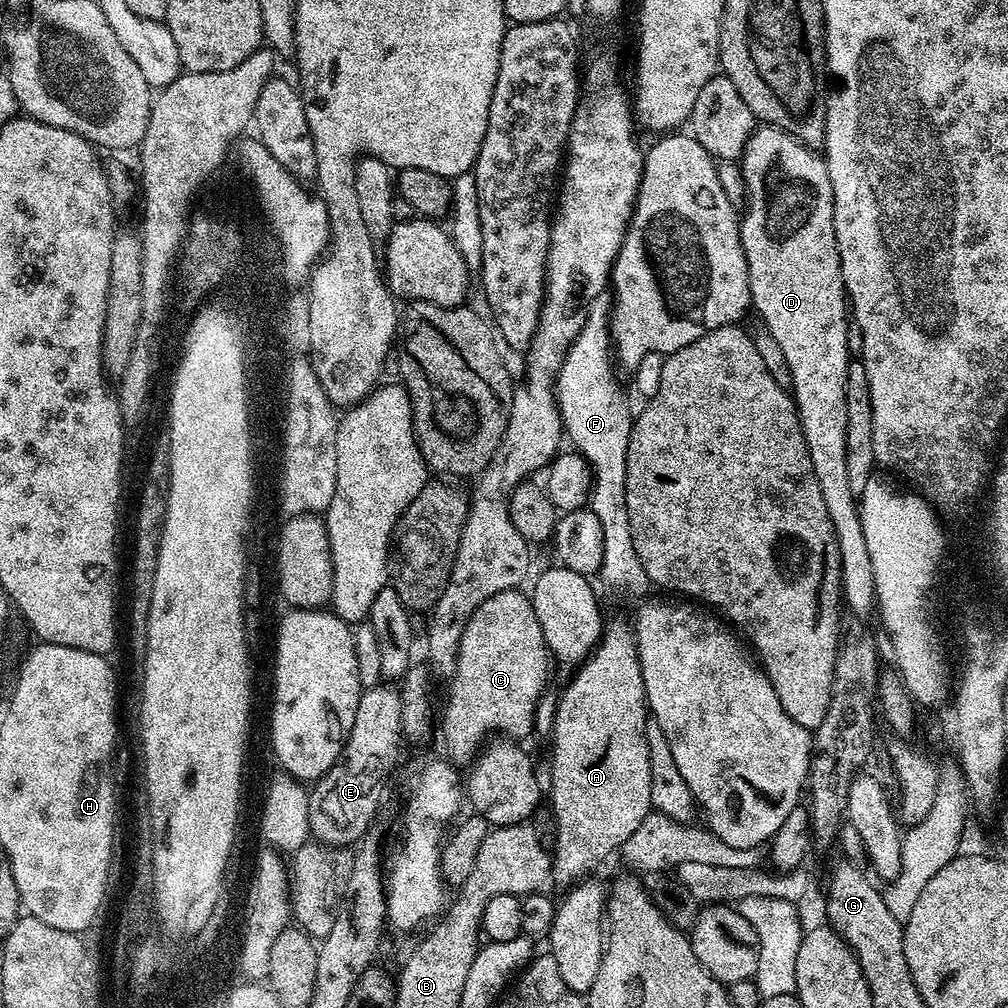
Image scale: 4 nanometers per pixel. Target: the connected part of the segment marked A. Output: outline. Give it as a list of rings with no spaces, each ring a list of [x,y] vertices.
[[[610,619],[603,625],[598,645],[590,657],[575,671],[572,685],[560,696],[560,705],[556,708],[556,717],[552,720],[552,816],[556,819],[556,848],[552,852],[551,883],[561,884],[564,890],[571,889],[577,882],[591,877],[592,872],[612,851],[620,850],[634,830],[638,829],[648,812],[653,811],[650,798],[650,750],[646,742],[644,727],[648,725],[650,713],[644,695],[644,679],[640,669],[640,655],[636,649],[636,634],[631,623]]]

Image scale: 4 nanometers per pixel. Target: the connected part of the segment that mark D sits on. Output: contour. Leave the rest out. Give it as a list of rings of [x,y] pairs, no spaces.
[[[771,126],[757,127],[748,140],[748,148],[739,161],[740,173],[744,175],[744,191],[746,193],[746,207],[740,216],[740,241],[746,254],[748,263],[748,281],[752,294],[752,305],[761,318],[764,319],[763,327],[778,342],[782,354],[786,357],[786,366],[790,366],[790,378],[792,387],[790,395],[796,401],[796,413],[800,415],[800,425],[806,438],[806,444],[810,450],[810,464],[814,466],[814,474],[818,478],[818,486],[822,489],[822,496],[826,501],[826,508],[830,510],[830,520],[834,522],[836,541],[840,546],[840,571],[842,573],[842,596],[848,604],[860,616],[873,615],[873,605],[876,604],[876,587],[872,577],[870,566],[870,550],[866,550],[866,538],[862,534],[862,522],[860,521],[860,505],[854,490],[850,490],[850,474],[846,470],[846,374],[848,373],[848,324],[850,328],[850,305],[844,290],[844,279],[842,278],[842,266],[838,254],[838,242],[834,230],[834,190],[830,186],[830,174],[828,173],[828,162],[819,151],[813,150],[801,140],[795,140],[791,134],[784,132],[781,128]]]

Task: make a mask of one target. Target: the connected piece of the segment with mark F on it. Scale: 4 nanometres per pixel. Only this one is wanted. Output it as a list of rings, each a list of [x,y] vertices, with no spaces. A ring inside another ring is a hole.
[[[596,308],[592,316],[596,319],[596,340],[590,341],[585,348],[577,347],[566,354],[560,376],[556,379],[556,402],[570,444],[572,440],[571,447],[587,460],[592,469],[594,483],[590,507],[594,514],[598,514],[598,522],[602,522],[599,579],[604,579],[616,592],[629,592],[632,596],[644,598],[650,591],[648,575],[646,570],[642,570],[642,562],[638,562],[638,550],[634,550],[634,538],[630,538],[630,518],[626,514],[626,454],[634,412],[628,409],[612,377],[614,352],[610,347],[609,309]],[[572,368],[576,371],[573,376]]]

